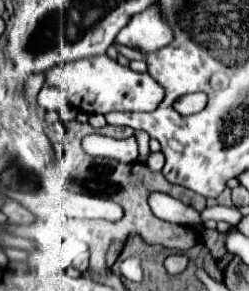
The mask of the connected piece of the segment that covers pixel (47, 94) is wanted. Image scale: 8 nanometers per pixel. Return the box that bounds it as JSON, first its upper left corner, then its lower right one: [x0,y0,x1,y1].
[39,83,65,111]

